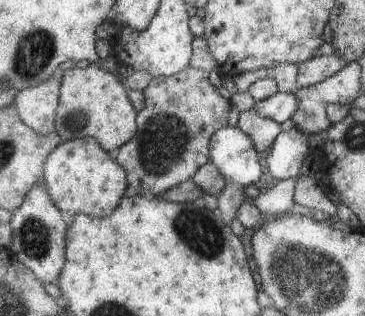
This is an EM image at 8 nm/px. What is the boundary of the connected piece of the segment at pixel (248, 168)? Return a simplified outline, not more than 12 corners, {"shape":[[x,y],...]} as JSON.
{"shape":[[237,126],[214,131],[208,161],[224,183],[259,183],[263,164]]}

